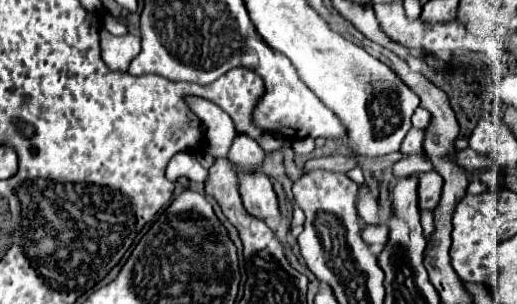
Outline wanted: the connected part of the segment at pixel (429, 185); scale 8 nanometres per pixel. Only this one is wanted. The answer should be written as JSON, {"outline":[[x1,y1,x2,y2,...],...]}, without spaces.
{"outline":[[424,173,418,177,418,207,420,211,434,211,438,197,442,193,442,177,434,173]]}

